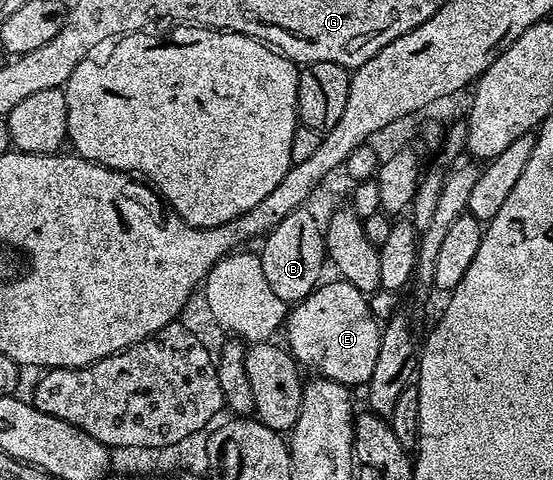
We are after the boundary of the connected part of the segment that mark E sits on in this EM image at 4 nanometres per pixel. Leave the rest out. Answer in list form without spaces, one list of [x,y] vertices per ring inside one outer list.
[[[342,280],[324,281],[308,298],[294,303],[285,319],[286,349],[304,371],[340,382],[348,388],[362,387],[376,367],[381,348],[381,322],[371,311],[368,295]]]

